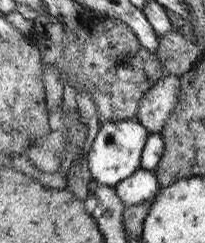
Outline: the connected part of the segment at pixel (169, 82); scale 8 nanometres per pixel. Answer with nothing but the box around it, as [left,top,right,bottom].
[137,74,181,133]

